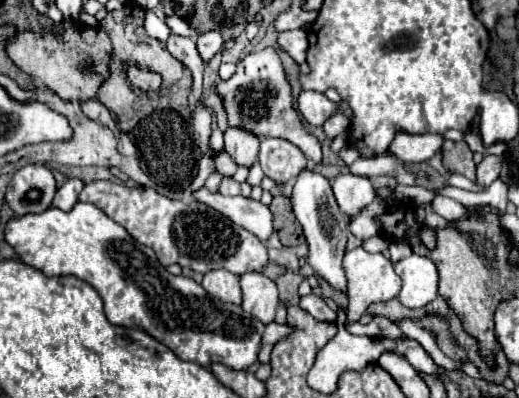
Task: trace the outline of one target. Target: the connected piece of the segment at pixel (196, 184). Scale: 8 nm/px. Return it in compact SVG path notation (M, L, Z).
M204 155L198 163L198 173L191 182L192 191L197 191L202 187L206 179L215 171L214 159Z

